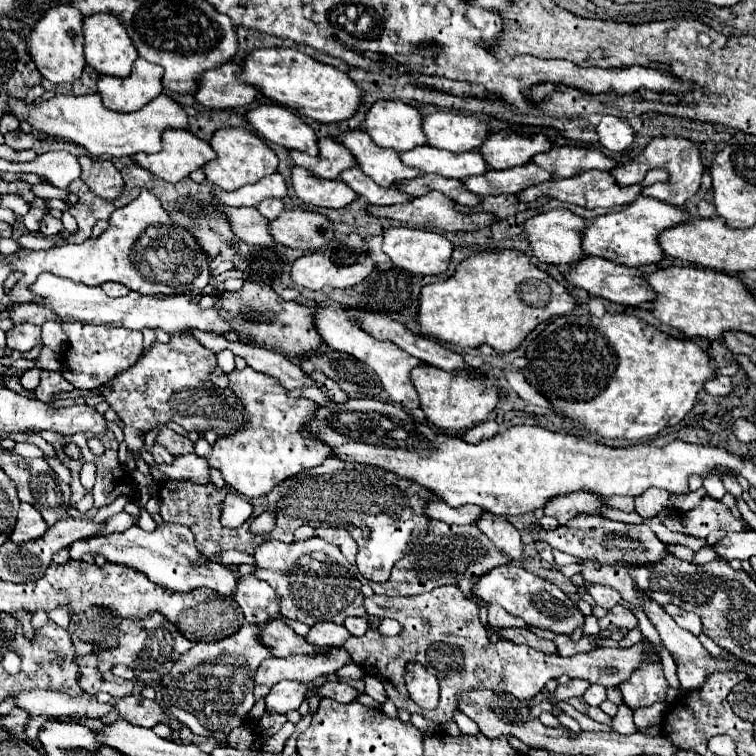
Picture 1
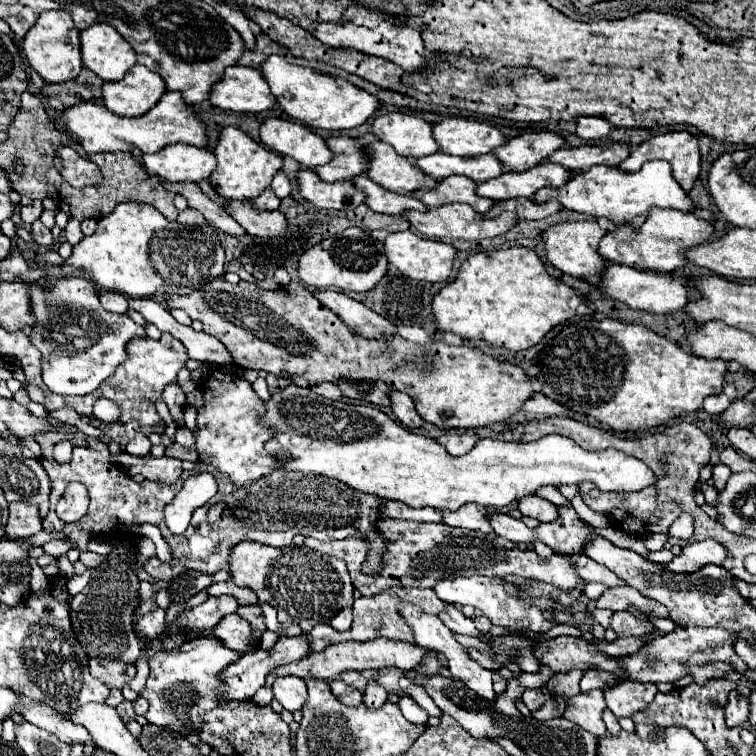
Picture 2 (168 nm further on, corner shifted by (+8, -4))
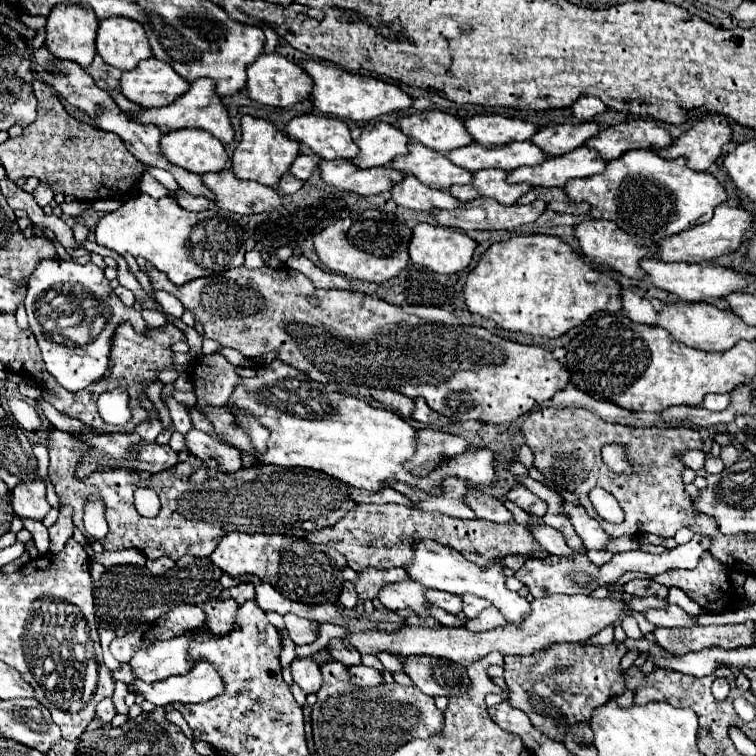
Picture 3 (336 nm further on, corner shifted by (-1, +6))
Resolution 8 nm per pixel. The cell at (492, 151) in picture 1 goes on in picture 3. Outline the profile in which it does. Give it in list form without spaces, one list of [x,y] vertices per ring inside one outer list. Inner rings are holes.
[[[578,123],[578,125],[554,125],[554,127],[542,127],[540,133],[532,137],[536,145],[546,149],[548,155],[558,157],[564,153],[570,153],[572,149],[582,147],[590,137],[598,133],[598,123]]]

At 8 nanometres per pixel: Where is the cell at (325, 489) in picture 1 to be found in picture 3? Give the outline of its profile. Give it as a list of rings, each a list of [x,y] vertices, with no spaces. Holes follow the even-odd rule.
[[[54,429],[50,433],[50,481],[60,499],[60,507],[74,507],[74,525],[84,533],[82,513],[84,501],[88,495],[96,493],[106,503],[106,521],[108,535],[100,539],[102,547],[108,551],[118,549],[140,549],[148,559],[158,559],[162,555],[178,561],[184,555],[208,557],[214,549],[214,541],[220,541],[232,531],[240,533],[278,533],[292,535],[294,529],[318,531],[340,521],[348,509],[356,503],[348,497],[350,487],[326,473],[312,469],[282,469],[276,465],[256,465],[240,469],[240,473],[220,473],[216,467],[210,467],[210,477],[206,483],[190,483],[190,475],[202,467],[196,457],[178,463],[172,469],[152,475],[148,481],[142,481],[134,471],[126,469],[108,469],[90,475],[80,481],[74,477],[78,465],[78,453],[88,451],[88,445],[76,441],[70,433]],[[138,487],[150,487],[158,493],[162,509],[154,519],[144,519],[134,509],[134,491]]]

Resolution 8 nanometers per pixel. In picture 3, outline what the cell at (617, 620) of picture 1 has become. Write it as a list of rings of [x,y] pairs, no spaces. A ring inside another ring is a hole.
[[[668,605],[668,609],[650,609],[644,617],[656,627],[692,627],[696,625],[696,617],[688,615],[678,605]]]

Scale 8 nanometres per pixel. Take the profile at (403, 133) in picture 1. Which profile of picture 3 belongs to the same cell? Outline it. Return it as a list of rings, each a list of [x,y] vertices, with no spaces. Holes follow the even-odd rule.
[[[426,111],[410,117],[400,117],[398,127],[410,139],[416,139],[440,153],[448,153],[472,143],[472,135],[468,135],[464,123],[458,117],[442,111]]]

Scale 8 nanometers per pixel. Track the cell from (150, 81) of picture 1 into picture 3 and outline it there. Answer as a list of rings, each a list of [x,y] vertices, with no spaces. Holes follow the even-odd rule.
[[[150,57],[140,61],[136,69],[126,71],[120,79],[120,91],[130,101],[152,109],[166,107],[190,89],[190,83],[182,79],[168,63]]]

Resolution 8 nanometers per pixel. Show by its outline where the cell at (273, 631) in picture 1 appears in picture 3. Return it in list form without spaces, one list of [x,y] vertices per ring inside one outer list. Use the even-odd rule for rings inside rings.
[[[214,599],[208,601],[204,605],[204,613],[206,613],[206,629],[214,635],[222,635],[222,633],[230,633],[232,625],[234,625],[234,617],[236,617],[236,601],[232,599]]]

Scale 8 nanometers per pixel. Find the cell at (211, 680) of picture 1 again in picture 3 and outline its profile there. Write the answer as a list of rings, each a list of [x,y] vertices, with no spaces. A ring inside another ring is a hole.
[[[184,635],[156,641],[148,649],[136,651],[130,659],[134,677],[142,681],[162,681],[170,675],[186,673],[194,665],[192,659],[188,659],[188,641],[190,635]]]

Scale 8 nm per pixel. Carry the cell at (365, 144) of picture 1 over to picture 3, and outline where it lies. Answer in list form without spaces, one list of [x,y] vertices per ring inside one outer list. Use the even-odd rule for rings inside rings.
[[[416,141],[408,145],[410,153],[404,157],[396,157],[392,161],[392,167],[414,175],[424,185],[434,189],[450,189],[452,185],[466,185],[472,183],[474,175],[466,169],[460,169],[454,165],[446,155],[432,151]]]

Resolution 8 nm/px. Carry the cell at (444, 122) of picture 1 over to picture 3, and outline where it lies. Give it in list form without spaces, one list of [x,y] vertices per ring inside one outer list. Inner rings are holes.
[[[476,115],[472,119],[466,119],[464,125],[476,143],[488,147],[506,145],[512,141],[528,141],[540,129],[530,121],[510,119],[502,115]]]

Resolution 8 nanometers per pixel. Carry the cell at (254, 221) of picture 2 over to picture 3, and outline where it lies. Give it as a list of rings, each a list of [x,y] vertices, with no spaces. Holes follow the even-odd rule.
[[[230,169],[204,173],[202,185],[214,193],[214,203],[220,209],[238,215],[264,213],[266,209],[276,209],[276,205],[280,205],[280,195],[276,189],[256,181],[242,181]]]

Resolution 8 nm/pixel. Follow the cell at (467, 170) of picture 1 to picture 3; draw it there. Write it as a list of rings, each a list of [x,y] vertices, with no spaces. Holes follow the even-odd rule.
[[[522,141],[516,145],[504,145],[504,147],[484,147],[480,143],[472,143],[456,151],[450,151],[448,157],[452,157],[452,163],[472,173],[480,169],[490,169],[490,167],[514,171],[524,165],[530,165],[530,167],[540,165],[548,159],[548,155],[532,141]]]

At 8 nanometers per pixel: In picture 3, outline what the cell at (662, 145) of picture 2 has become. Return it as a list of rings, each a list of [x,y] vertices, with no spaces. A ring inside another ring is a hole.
[[[710,115],[696,121],[690,131],[674,141],[668,149],[656,151],[664,159],[686,157],[688,167],[708,171],[708,167],[720,157],[722,147],[732,141],[732,129],[724,115]]]

